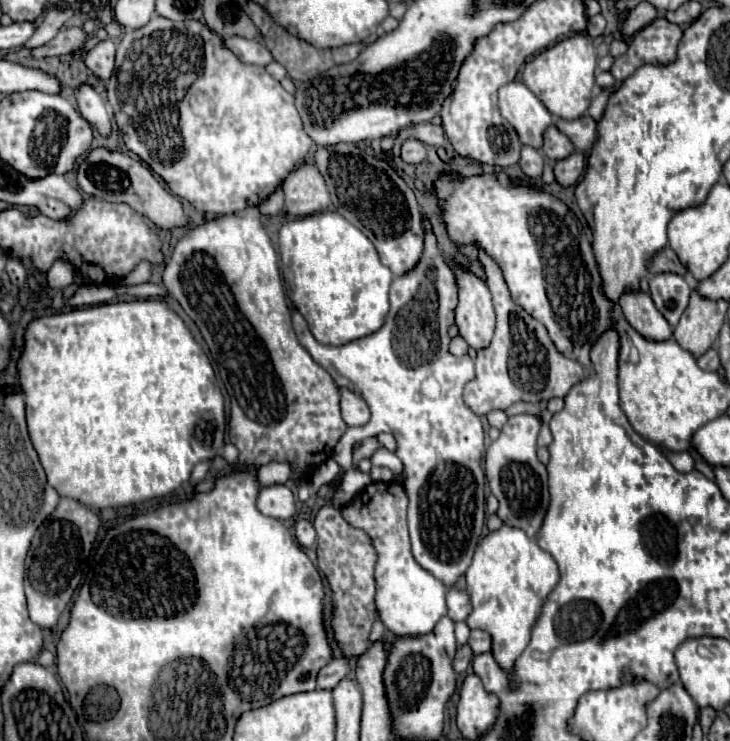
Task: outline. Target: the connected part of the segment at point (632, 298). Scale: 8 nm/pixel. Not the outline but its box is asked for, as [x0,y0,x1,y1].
[621,292,673,342]

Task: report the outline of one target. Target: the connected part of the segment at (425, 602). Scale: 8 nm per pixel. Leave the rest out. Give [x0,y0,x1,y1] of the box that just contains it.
[339,482,447,636]

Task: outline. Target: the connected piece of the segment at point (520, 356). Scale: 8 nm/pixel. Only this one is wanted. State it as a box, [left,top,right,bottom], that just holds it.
[465,254,585,416]

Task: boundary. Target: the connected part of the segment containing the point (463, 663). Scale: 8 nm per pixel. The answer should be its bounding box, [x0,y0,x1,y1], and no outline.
[453,644,473,674]

